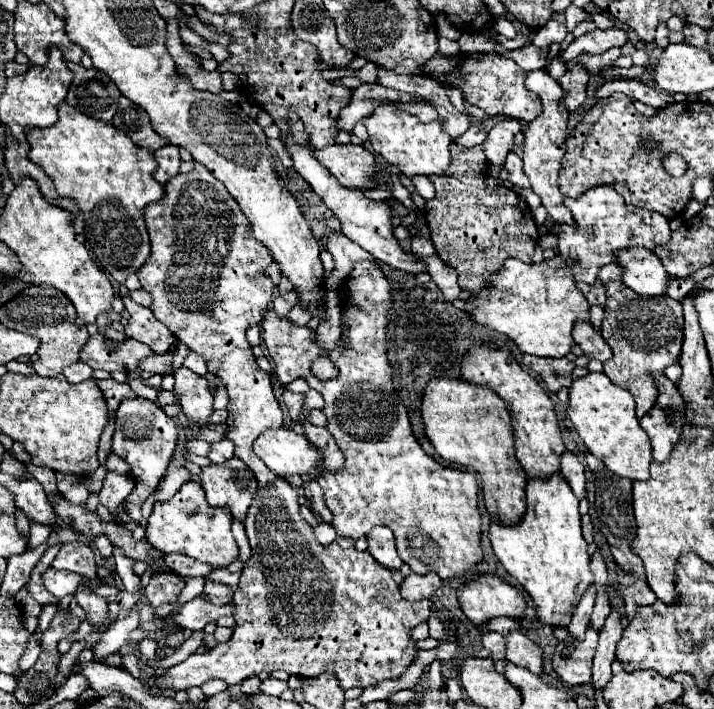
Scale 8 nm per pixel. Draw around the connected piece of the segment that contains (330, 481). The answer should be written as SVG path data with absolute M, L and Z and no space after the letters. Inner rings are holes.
M356 262L356 264L354 264L354 270L352 270L352 272L346 276L346 280L344 280L344 294L346 294L346 296L344 296L344 300L342 300L342 310L344 310L342 316L346 318L346 324L350 326L350 328L348 328L350 348L348 348L346 352L342 352L340 348L336 348L336 350L332 350L332 352L320 350L320 348L314 344L314 336L316 336L316 334L314 334L308 326L294 326L288 318L278 318L272 310L266 314L266 318L264 318L264 322L262 322L262 338L264 338L264 344L266 344L266 350L268 350L270 358L272 358L272 362L274 362L274 372L276 372L278 380L280 380L282 384L290 384L294 378L300 376L300 378L304 378L304 380L310 384L310 388L318 390L318 392L324 396L324 414L326 414L326 418L328 418L328 432L334 436L338 448L340 448L340 450L344 452L344 456L346 456L346 462L344 462L344 468L342 468L342 470L338 470L338 472L322 472L322 478L318 478L318 484L320 484L322 490L324 490L326 506L328 506L328 510L332 512L332 516L334 516L334 518L332 518L332 524L334 524L338 536L350 536L350 538L354 538L354 540L358 540L360 536L366 536L368 530L370 530L372 526L376 526L376 524L388 526L388 528L394 532L394 536L396 536L396 548L398 548L400 558L412 568L412 572L418 572L418 574L436 572L436 574L438 574L442 580L446 580L446 582L450 582L450 580L454 580L454 578L460 578L460 576L466 576L468 572L474 570L474 566L476 566L478 562L484 560L482 544L480 544L482 516L480 516L480 510L478 510L478 482L476 482L476 476L474 476L472 472L468 472L468 470L462 470L462 468L446 468L446 466L438 464L434 458L426 456L424 450L420 448L420 444L416 442L414 434L412 434L412 428L410 428L410 422L408 422L408 414L406 414L406 408L402 406L402 400L396 400L394 388L392 388L392 384L390 384L390 364L388 364L388 360L386 360L386 324L388 324L388 308L390 308L390 302L392 302L392 300L390 300L390 284L388 284L386 276L378 270L378 266L376 266L374 262ZM322 356L330 358L330 360L336 364L338 376L328 378L328 380L320 380L320 378L316 378L316 376L312 374L312 362L318 360L318 358L322 358Z

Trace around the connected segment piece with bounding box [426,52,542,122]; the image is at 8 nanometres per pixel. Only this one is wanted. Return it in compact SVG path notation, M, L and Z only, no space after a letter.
M460 52L452 58L444 58L436 54L430 62L426 62L426 74L436 78L442 84L460 88L462 96L470 104L482 108L490 116L500 114L500 116L510 116L522 122L532 122L542 112L540 98L524 86L526 72L514 60L504 58L500 54L462 54Z

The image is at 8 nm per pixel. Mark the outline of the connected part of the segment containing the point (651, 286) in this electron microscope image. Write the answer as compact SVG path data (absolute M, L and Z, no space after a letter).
M630 248L620 250L616 256L624 268L622 282L628 288L646 296L666 296L670 276L662 260L652 250Z

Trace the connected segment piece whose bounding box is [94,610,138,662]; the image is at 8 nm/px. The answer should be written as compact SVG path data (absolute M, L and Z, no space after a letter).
M132 610L128 618L116 620L112 624L112 628L104 634L102 642L98 646L94 646L94 660L98 662L102 654L118 652L122 648L122 644L128 642L130 634L132 634L132 630L136 630L136 626L138 626L138 614L136 614L136 610Z

